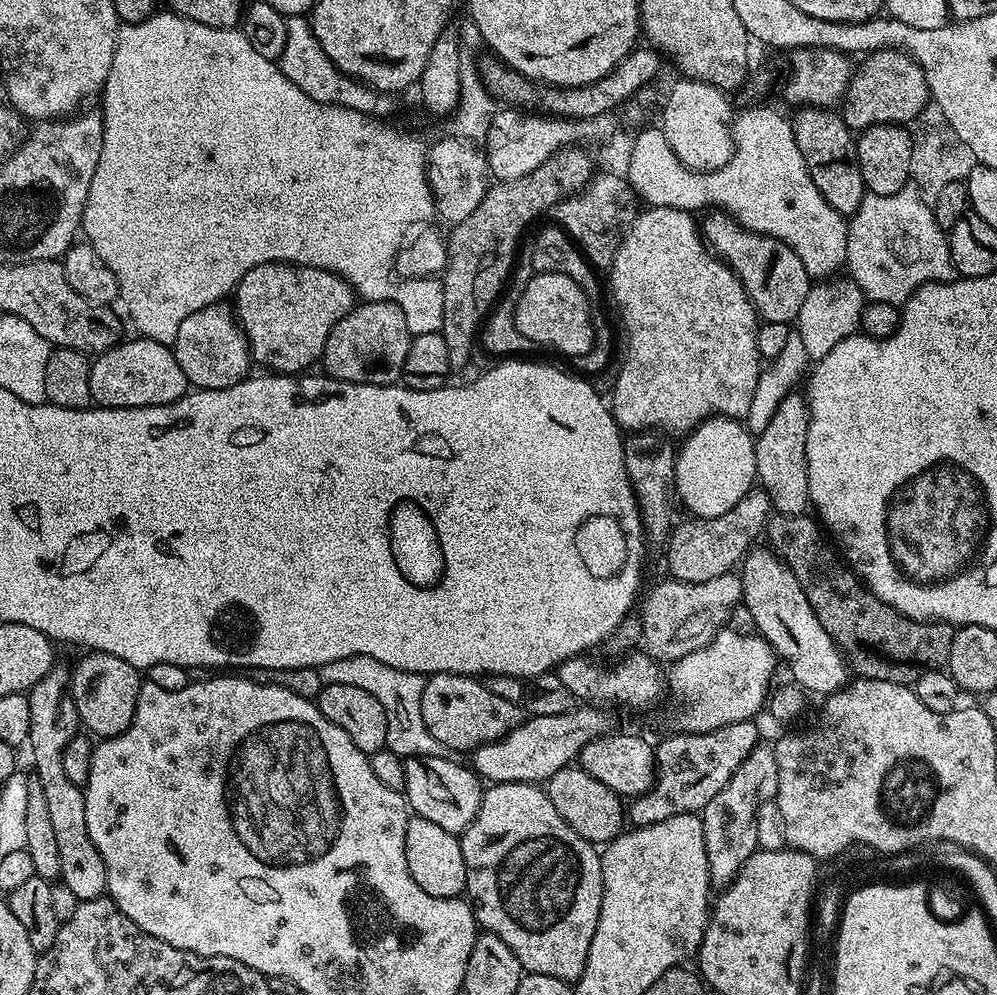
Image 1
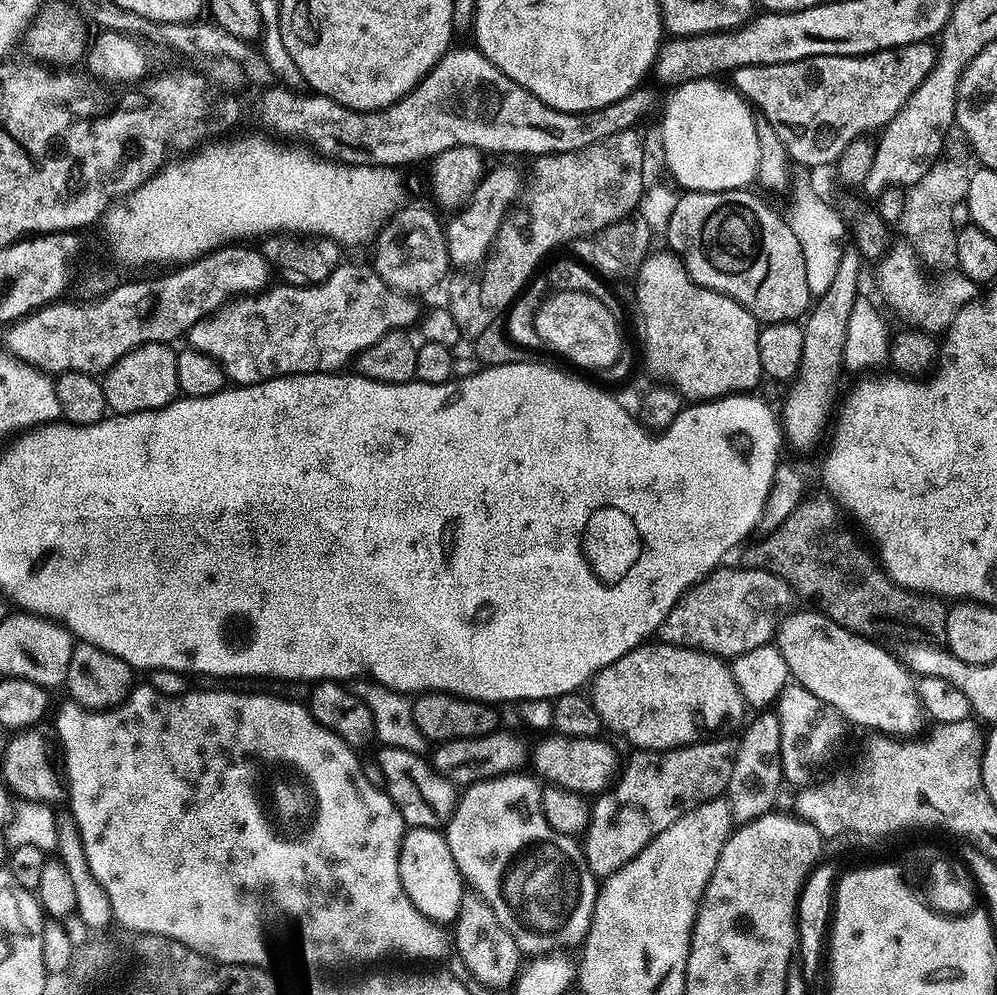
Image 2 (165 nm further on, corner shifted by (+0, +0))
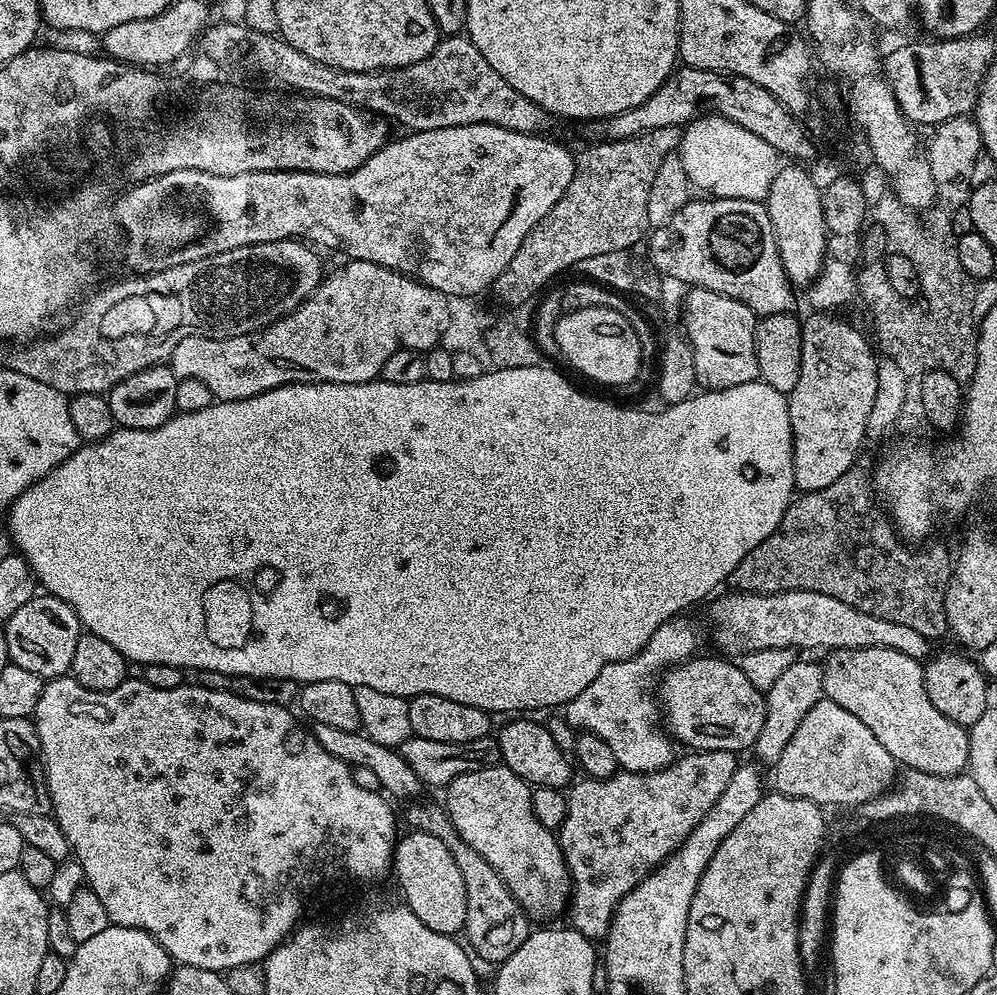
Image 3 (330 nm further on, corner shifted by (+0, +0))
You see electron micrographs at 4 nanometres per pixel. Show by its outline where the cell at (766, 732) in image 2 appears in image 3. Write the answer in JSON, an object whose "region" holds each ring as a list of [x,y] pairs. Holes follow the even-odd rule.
{"region":[[[797,658],[792,665],[786,667],[774,685],[770,686],[764,697],[766,706],[766,718],[762,722],[762,730],[758,733],[754,745],[755,759],[761,765],[775,766],[782,758],[782,752],[786,748],[787,742],[794,737],[794,732],[798,730],[807,711],[824,696],[824,673],[821,665],[812,660]]]}

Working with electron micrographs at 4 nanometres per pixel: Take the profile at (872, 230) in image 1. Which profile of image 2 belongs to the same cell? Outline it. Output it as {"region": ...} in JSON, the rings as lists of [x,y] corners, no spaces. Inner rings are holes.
{"region":[[[907,242],[893,243],[878,260],[880,269],[876,272],[876,284],[880,287],[880,296],[901,316],[905,325],[918,328],[929,334],[943,334],[954,322],[958,310],[962,310],[978,295],[978,286],[959,270],[944,270],[931,284],[923,272],[921,261],[913,247]]]}

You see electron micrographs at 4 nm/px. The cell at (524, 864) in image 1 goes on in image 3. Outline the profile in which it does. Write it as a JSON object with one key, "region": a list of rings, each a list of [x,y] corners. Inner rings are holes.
{"region":[[[497,766],[474,770],[470,774],[462,774],[454,778],[446,789],[448,804],[446,811],[452,820],[454,830],[470,846],[470,850],[476,850],[498,872],[502,882],[510,890],[510,894],[521,908],[524,915],[533,921],[556,922],[560,915],[565,915],[570,904],[572,894],[572,875],[568,873],[568,863],[564,860],[564,852],[560,848],[557,833],[551,828],[542,826],[538,818],[534,818],[532,806],[532,788],[514,770]]]}

